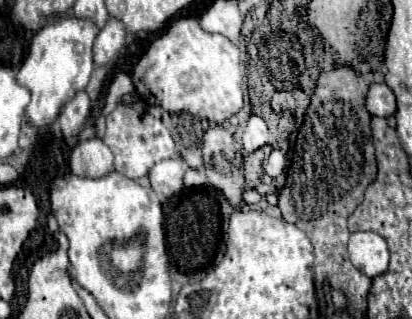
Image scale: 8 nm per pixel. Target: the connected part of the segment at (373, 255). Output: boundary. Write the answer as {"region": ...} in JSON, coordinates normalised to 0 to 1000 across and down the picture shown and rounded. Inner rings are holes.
{"region":[[[857,727],[847,746],[847,809],[896,871],[925,865],[944,840],[944,777],[915,727]]]}

